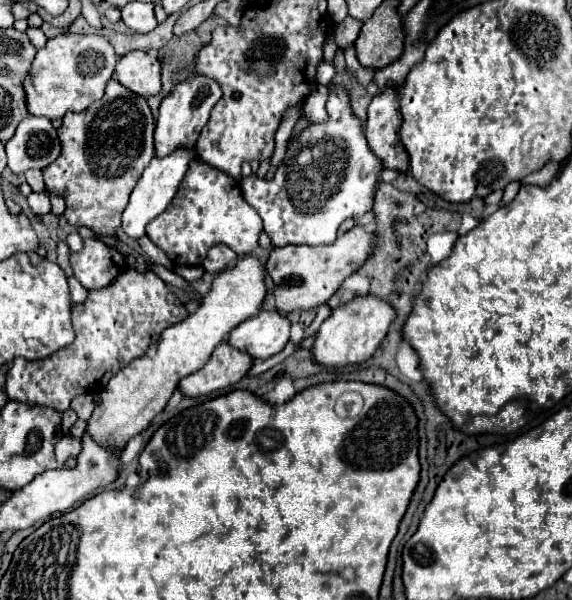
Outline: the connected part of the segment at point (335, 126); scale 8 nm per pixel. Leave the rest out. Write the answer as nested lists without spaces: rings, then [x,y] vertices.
[[[328,85],[328,121],[324,123],[310,123],[298,137],[292,137],[286,145],[286,155],[282,163],[278,165],[272,179],[258,179],[256,175],[242,179],[242,193],[244,199],[256,209],[256,213],[264,221],[264,231],[272,239],[274,247],[284,245],[326,245],[336,239],[336,231],[342,221],[364,215],[372,211],[372,201],[376,195],[376,189],[380,185],[380,173],[384,165],[380,159],[372,153],[362,121],[354,115],[350,107],[350,95],[342,85]]]

